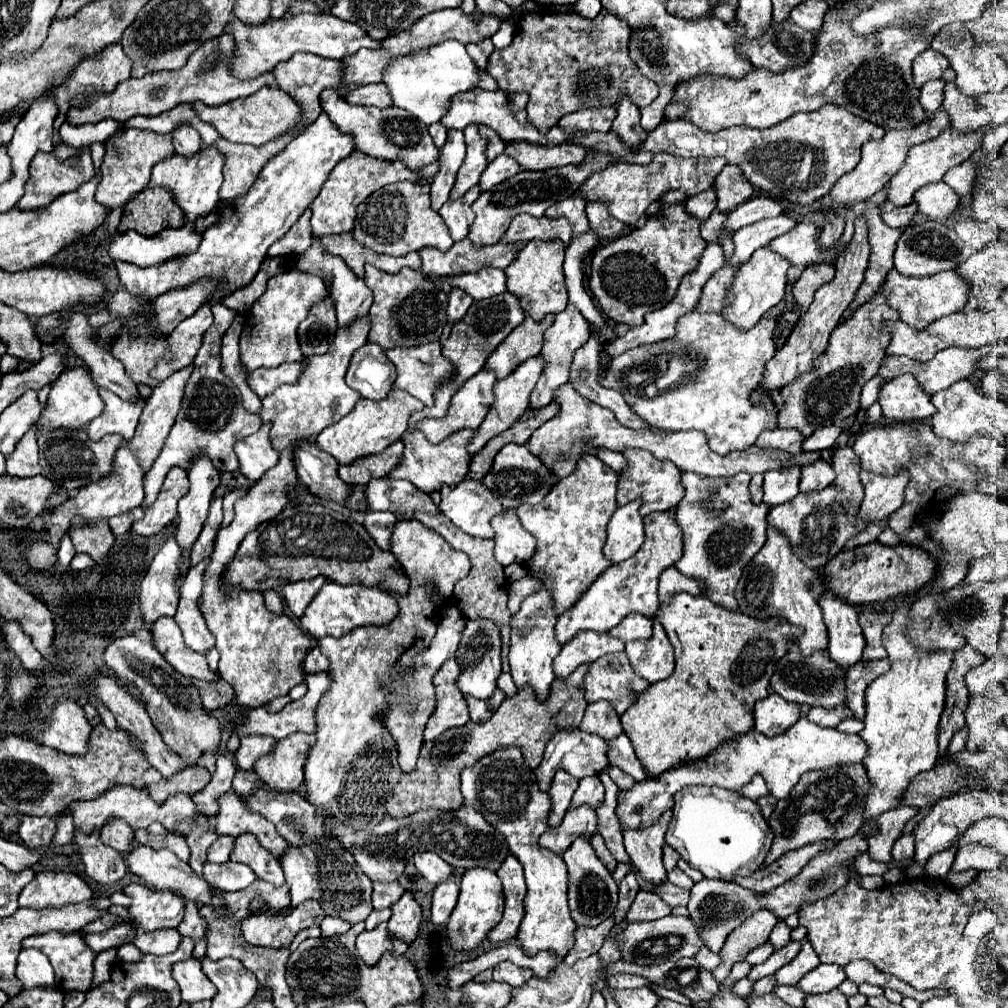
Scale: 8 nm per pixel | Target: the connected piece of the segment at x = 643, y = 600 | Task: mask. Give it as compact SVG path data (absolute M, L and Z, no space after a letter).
M654 511L644 517L644 531L646 541L638 553L622 563L614 563L578 597L578 601L568 611L560 615L556 637L562 645L584 629L610 631L628 613L636 611L652 617L658 611L658 577L668 565L682 557L682 529L676 523L674 511Z

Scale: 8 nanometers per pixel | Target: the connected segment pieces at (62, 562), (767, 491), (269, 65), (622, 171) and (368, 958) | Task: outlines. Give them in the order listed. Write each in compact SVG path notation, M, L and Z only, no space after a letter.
M65 535L58 550L58 564L63 568L69 567L75 554L76 551L70 537Z
M796 465L792 467L780 467L764 473L764 503L770 507L782 505L796 497L800 481L800 469Z
M302 13L302 15L292 15L286 19L268 19L264 25L258 25L258 27L248 27L240 19L234 19L226 27L226 31L232 31L236 39L238 49L236 49L232 69L236 77L240 79L262 75L274 69L280 61L290 59L298 51L312 53L312 55L326 57L326 59L344 59L344 57L354 55L362 47L380 49L380 41L368 37L356 23L342 21L330 13L324 13L324 15Z
M656 153L648 165L632 165L632 163L610 163L608 169L592 173L588 181L582 185L584 197L592 201L592 197L604 197L614 217L626 225L636 225L640 217L646 215L646 209L660 199L670 189L680 189L686 195L696 195L714 185L716 175L728 161L724 157L676 157L670 153Z
M380 923L372 931L362 931L356 939L356 949L366 965L376 965L376 961L392 949L392 939L386 929L386 923Z

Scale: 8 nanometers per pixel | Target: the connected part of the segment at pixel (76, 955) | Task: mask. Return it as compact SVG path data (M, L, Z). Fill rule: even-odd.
M48 931L48 933L32 935L22 941L22 949L38 948L52 963L56 973L56 989L60 991L88 991L92 983L92 969L96 953L84 943L82 933L60 933L60 931Z

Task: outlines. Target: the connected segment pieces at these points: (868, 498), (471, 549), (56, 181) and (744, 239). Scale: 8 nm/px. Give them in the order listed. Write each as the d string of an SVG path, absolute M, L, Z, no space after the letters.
M900 469L894 475L876 475L870 471L860 471L864 485L864 499L860 503L860 517L864 521L880 521L894 513L904 503L904 489L908 485L908 473Z
M414 511L414 517L428 529L440 533L456 551L462 551L470 557L470 563L472 563L472 569L470 573L460 581L456 583L456 589L454 589L454 599L456 599L456 605L460 605L460 611L468 617L468 619L476 619L476 617L486 617L486 619L494 619L496 625L500 625L500 635L502 635L502 671L510 671L510 665L508 665L508 641L510 641L510 619L512 619L512 613L508 611L506 607L506 575L504 575L504 567L500 563L496 563L494 559L494 541L492 539L478 539L478 537L472 537L472 535L466 535L460 527L456 527L452 521L448 521L448 517L438 511L436 515L428 515L428 513L422 513L422 511Z
M82 145L78 149L78 155L72 155L64 161L60 161L54 153L36 153L36 157L30 161L30 177L24 185L24 195L18 201L18 209L28 211L28 209L38 209L44 207L48 203L52 203L58 195L70 193L72 189L76 189L80 183L92 179L94 167L92 167L92 159L90 159L90 145Z
M778 215L772 219L762 219L758 223L746 225L740 231L736 231L732 235L734 241L734 255L730 259L732 265L742 265L744 261L750 259L750 255L754 253L754 249L766 247L772 239L784 235L788 229L792 229L796 225L796 221L788 215Z

